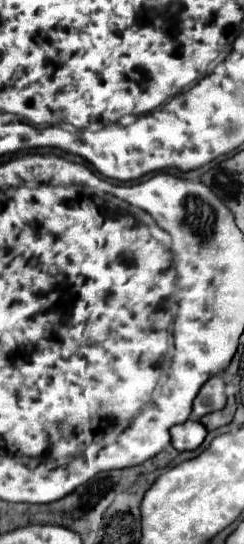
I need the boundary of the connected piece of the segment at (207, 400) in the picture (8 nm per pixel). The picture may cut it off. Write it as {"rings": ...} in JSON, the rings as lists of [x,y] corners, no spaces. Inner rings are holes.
{"rings":[[[213,376],[209,378],[203,388],[199,390],[197,398],[193,400],[193,412],[191,412],[191,420],[199,420],[201,416],[221,410],[227,402],[225,396],[225,382],[221,376]]]}

